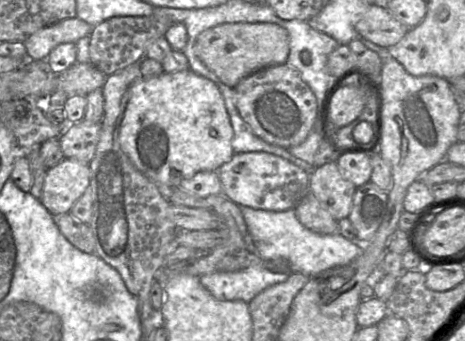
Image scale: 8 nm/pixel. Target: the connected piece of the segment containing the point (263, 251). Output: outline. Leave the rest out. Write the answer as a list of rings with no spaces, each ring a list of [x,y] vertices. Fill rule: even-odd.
[[[241,206],[241,212],[254,246],[257,249],[260,262],[239,271],[214,272],[201,276],[199,278],[200,283],[218,300],[242,300],[249,303],[266,288],[286,281],[290,274],[301,273],[311,277],[326,270],[346,265],[363,253],[363,245],[358,246],[340,233],[326,235],[307,229],[298,220],[294,209],[286,211],[267,211]]]

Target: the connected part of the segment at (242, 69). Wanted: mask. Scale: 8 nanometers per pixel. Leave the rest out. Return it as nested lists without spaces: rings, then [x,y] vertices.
[[[273,23],[221,24],[197,36],[194,53],[222,83],[234,88],[254,72],[285,64],[289,55],[289,34],[285,28]]]

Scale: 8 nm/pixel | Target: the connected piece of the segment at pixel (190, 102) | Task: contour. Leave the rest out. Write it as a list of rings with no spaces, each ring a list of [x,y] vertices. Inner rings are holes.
[[[191,69],[164,72],[151,78],[140,77],[129,88],[119,130],[120,147],[134,166],[162,191],[179,187],[182,180],[190,179],[198,172],[218,171],[235,154],[232,138],[233,129],[219,88]]]

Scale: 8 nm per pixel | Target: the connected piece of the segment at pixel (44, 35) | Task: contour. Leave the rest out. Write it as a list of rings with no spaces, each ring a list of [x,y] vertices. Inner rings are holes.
[[[76,17],[43,27],[23,42],[27,51],[27,60],[46,60],[57,45],[76,43],[80,38],[89,36],[91,31],[90,24]]]

